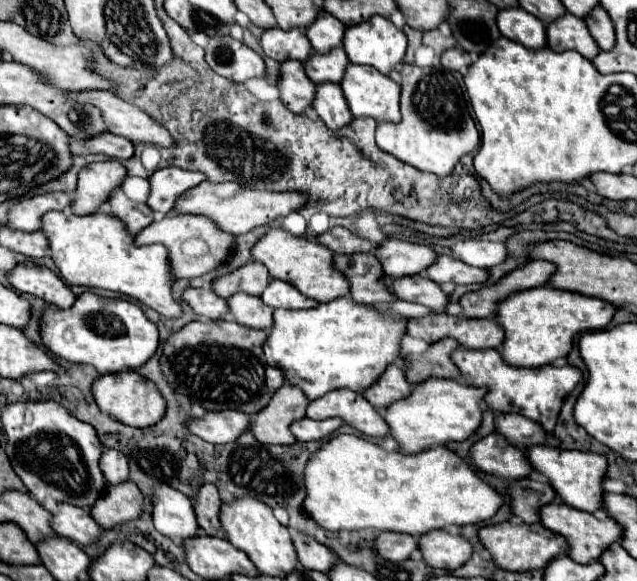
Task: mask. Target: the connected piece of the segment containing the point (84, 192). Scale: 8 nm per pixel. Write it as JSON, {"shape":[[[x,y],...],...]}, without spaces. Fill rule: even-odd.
{"shape":[[[115,159],[103,163],[89,163],[79,173],[71,211],[75,215],[95,213],[97,207],[109,199],[111,191],[119,187],[123,179],[125,167]]]}

